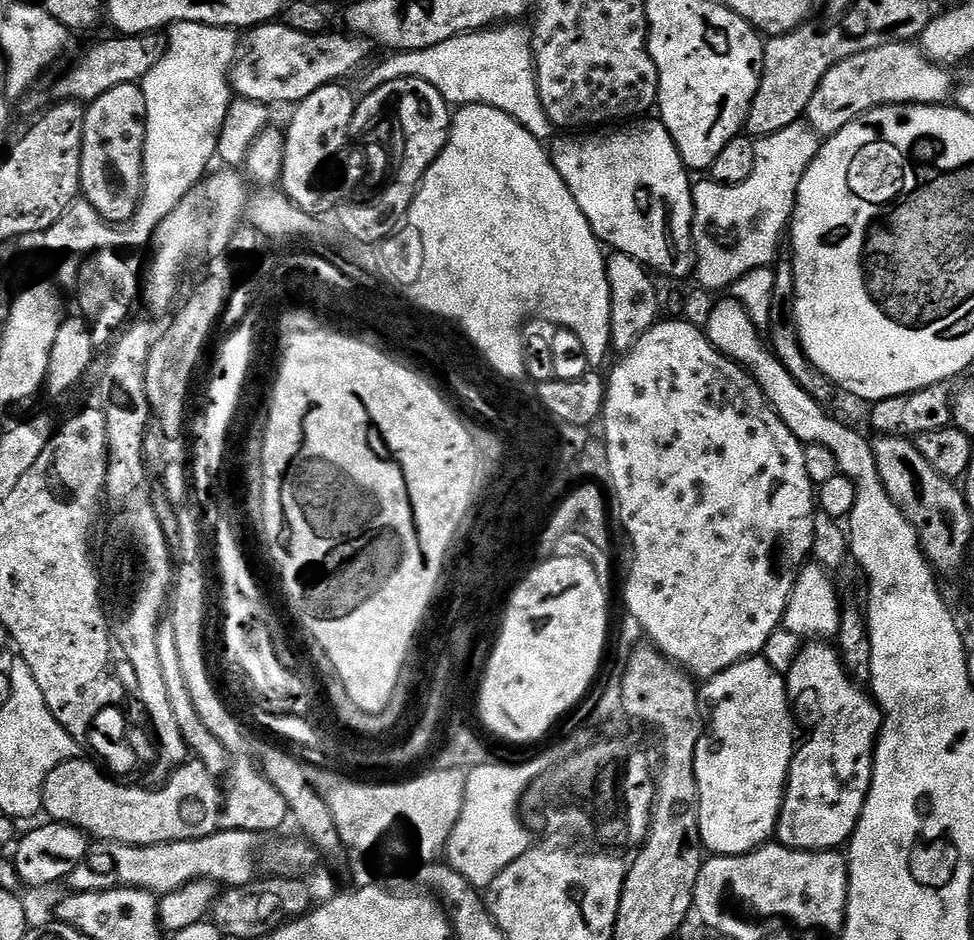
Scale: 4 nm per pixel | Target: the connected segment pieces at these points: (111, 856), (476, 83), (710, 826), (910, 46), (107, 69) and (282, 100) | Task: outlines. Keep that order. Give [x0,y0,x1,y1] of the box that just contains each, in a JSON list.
[[66,828,261,894],[354,22,554,142],[694,654,798,856],[806,42,954,138],[56,34,166,102],[230,22,373,106]]

